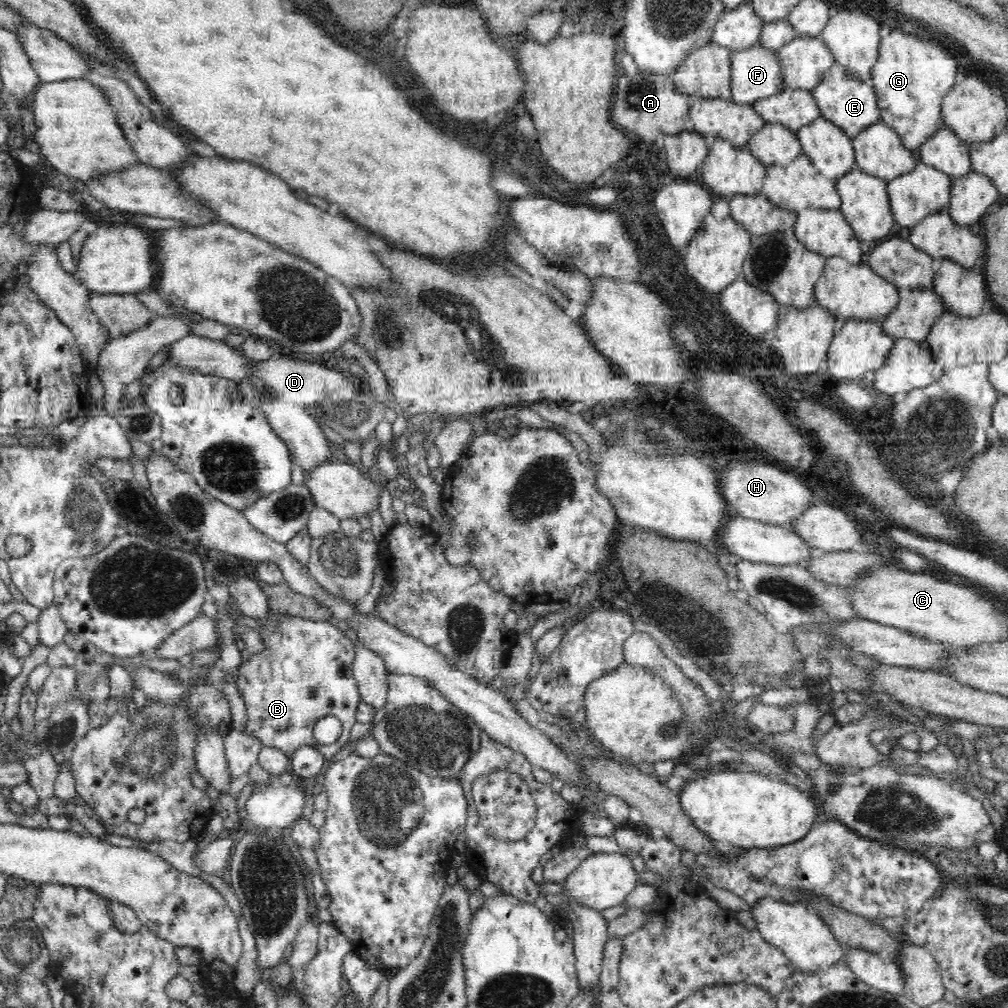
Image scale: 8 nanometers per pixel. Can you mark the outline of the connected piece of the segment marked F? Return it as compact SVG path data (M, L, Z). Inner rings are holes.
M756 42L748 48L733 51L731 99L750 104L768 98L786 87L777 51Z

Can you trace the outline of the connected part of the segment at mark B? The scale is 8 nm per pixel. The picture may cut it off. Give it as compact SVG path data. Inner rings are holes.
M282 615L271 616L266 621L258 621L258 633L265 641L267 650L260 655L252 656L250 660L242 662L238 668L236 686L248 712L246 733L252 734L264 743L264 746L278 748L288 756L300 748L308 745L316 748L327 761L348 743L350 731L357 723L358 704L362 702L357 680L353 675L355 649L352 640L346 638L344 631L326 621L312 621L301 617ZM332 716L342 723L342 732L330 744L316 741L314 730L318 720Z

